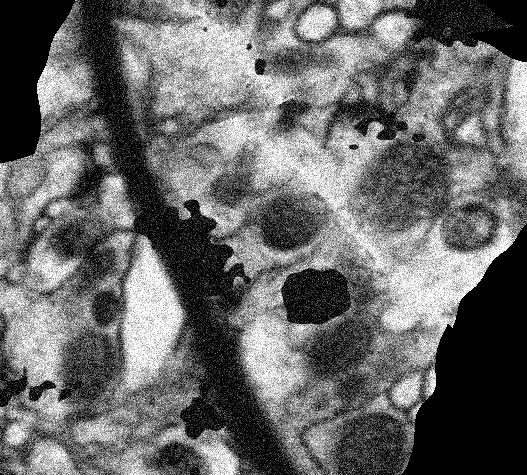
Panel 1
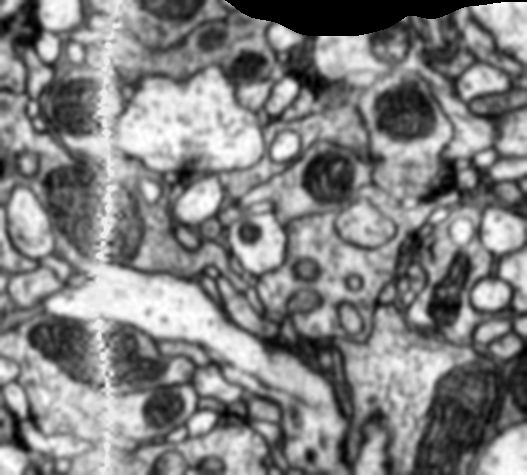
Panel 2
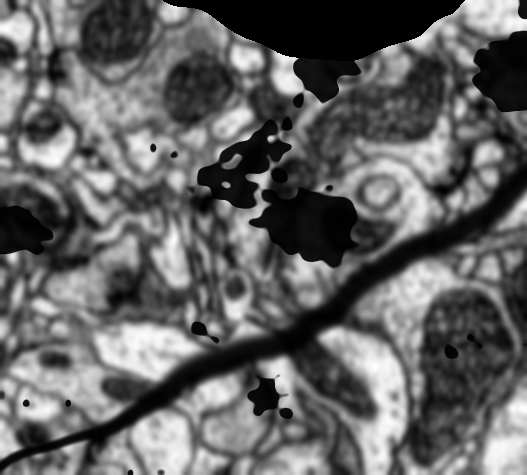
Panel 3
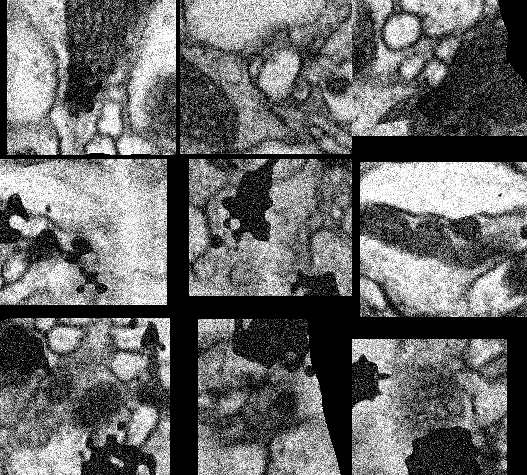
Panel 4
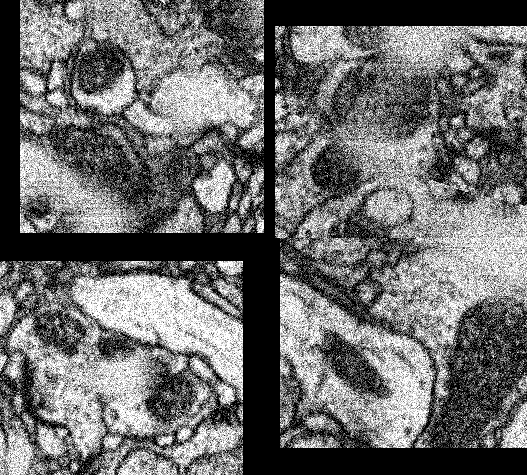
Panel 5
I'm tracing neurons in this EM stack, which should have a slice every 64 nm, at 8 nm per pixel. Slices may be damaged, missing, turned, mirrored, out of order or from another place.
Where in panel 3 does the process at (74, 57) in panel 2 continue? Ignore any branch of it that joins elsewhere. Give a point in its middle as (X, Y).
(44, 90)

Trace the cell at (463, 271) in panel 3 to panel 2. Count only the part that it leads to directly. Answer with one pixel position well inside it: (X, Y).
(492, 330)

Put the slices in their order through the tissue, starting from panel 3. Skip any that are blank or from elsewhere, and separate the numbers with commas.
3, 5, 1, 4, 2

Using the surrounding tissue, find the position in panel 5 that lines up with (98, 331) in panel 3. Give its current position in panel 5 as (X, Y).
(99, 292)

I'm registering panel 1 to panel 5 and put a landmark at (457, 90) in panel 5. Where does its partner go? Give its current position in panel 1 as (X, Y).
(441, 120)

